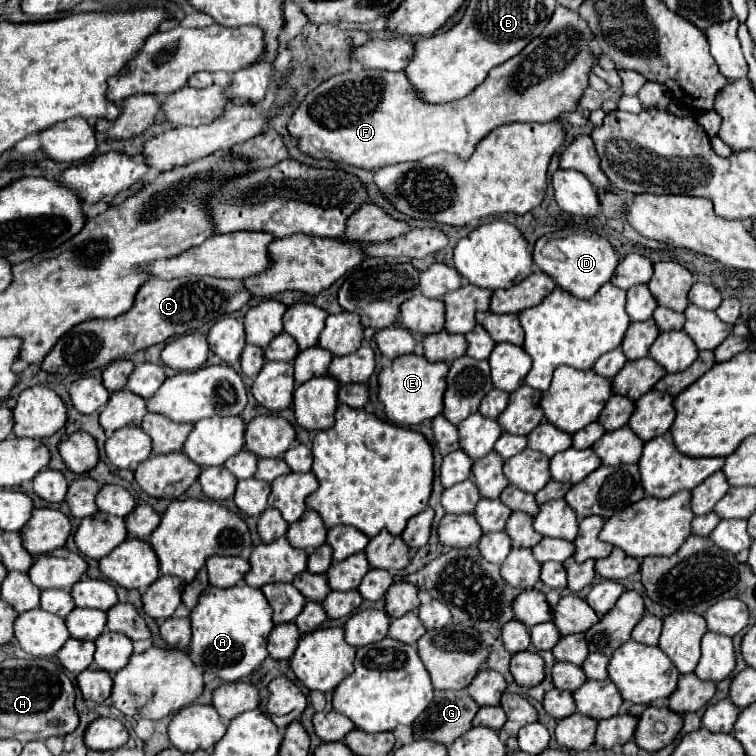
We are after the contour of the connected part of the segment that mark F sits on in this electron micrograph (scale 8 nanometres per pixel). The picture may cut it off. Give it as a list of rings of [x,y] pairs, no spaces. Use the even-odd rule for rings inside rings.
[[[558,6],[546,24],[540,38],[534,38],[518,56],[490,70],[488,78],[468,96],[452,100],[446,104],[430,104],[418,98],[418,90],[410,84],[406,72],[388,70],[368,70],[342,72],[322,82],[312,90],[304,102],[298,106],[288,122],[290,134],[296,138],[298,148],[314,158],[330,158],[336,162],[346,162],[360,168],[382,168],[388,164],[398,164],[406,160],[422,160],[434,152],[450,152],[460,158],[468,158],[474,152],[476,142],[484,138],[490,130],[510,124],[510,122],[552,122],[566,112],[578,110],[580,98],[588,88],[588,76],[598,64],[598,56],[592,52],[590,42],[594,34],[578,12]]]

